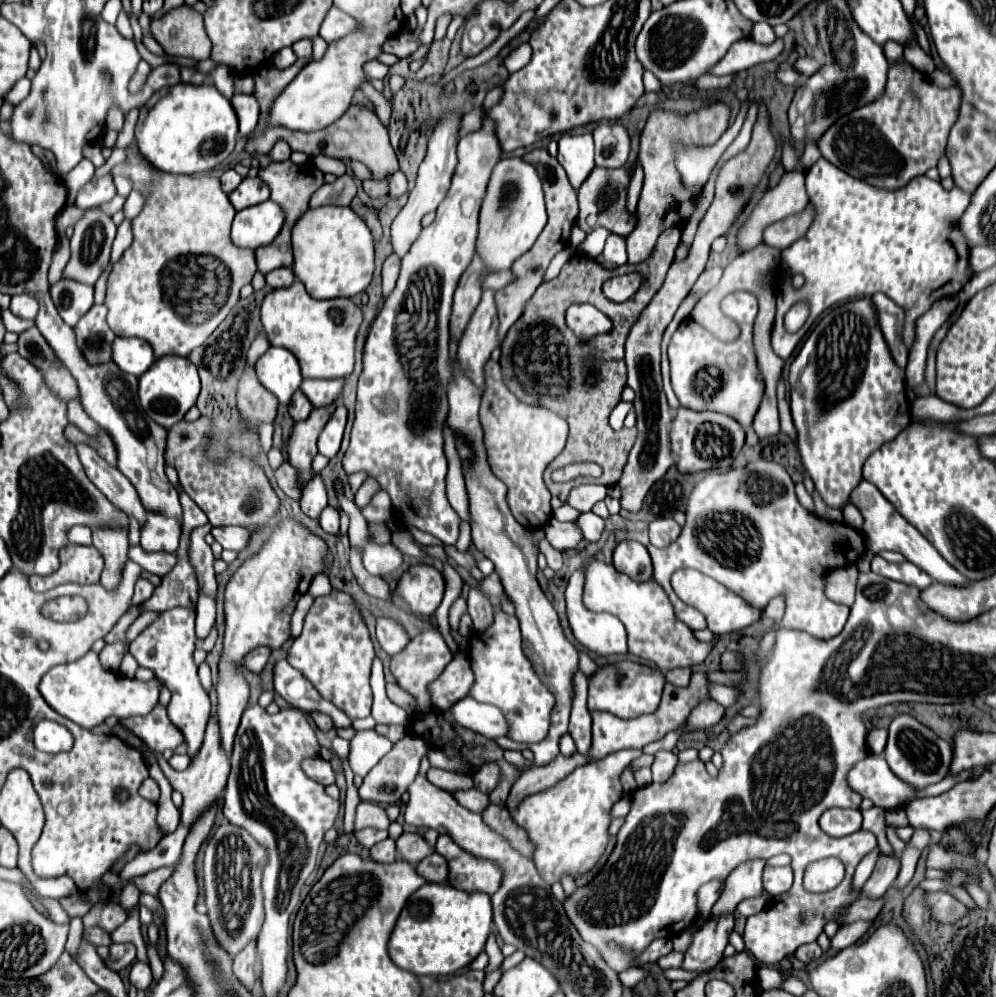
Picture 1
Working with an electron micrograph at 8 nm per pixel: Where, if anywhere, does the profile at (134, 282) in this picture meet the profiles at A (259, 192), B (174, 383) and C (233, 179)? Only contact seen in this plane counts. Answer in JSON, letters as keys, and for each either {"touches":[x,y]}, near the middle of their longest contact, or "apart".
{"A":{"touches":[231,203]},"B":{"touches":[171,354]},"C":{"touches":[221,186]}}

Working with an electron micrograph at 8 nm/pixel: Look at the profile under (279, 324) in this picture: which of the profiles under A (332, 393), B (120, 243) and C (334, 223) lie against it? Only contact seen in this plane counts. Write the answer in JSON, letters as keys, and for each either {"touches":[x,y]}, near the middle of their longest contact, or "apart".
{"A":{"touches":[323,378]},"B":"apart","C":{"touches":[319,298]}}

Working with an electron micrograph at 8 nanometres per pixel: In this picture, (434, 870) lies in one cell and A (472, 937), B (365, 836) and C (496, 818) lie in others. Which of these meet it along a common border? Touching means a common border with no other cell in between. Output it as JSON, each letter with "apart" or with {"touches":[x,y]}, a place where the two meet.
{"A":{"touches":[436,882]},"B":"apart","C":"apart"}

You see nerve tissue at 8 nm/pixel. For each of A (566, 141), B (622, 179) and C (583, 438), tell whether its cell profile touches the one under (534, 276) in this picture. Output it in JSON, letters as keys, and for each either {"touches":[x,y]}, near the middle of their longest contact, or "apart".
{"A":{"touches":[565,174]},"B":{"touches":[578,204]},"C":{"touches":[522,311]}}

